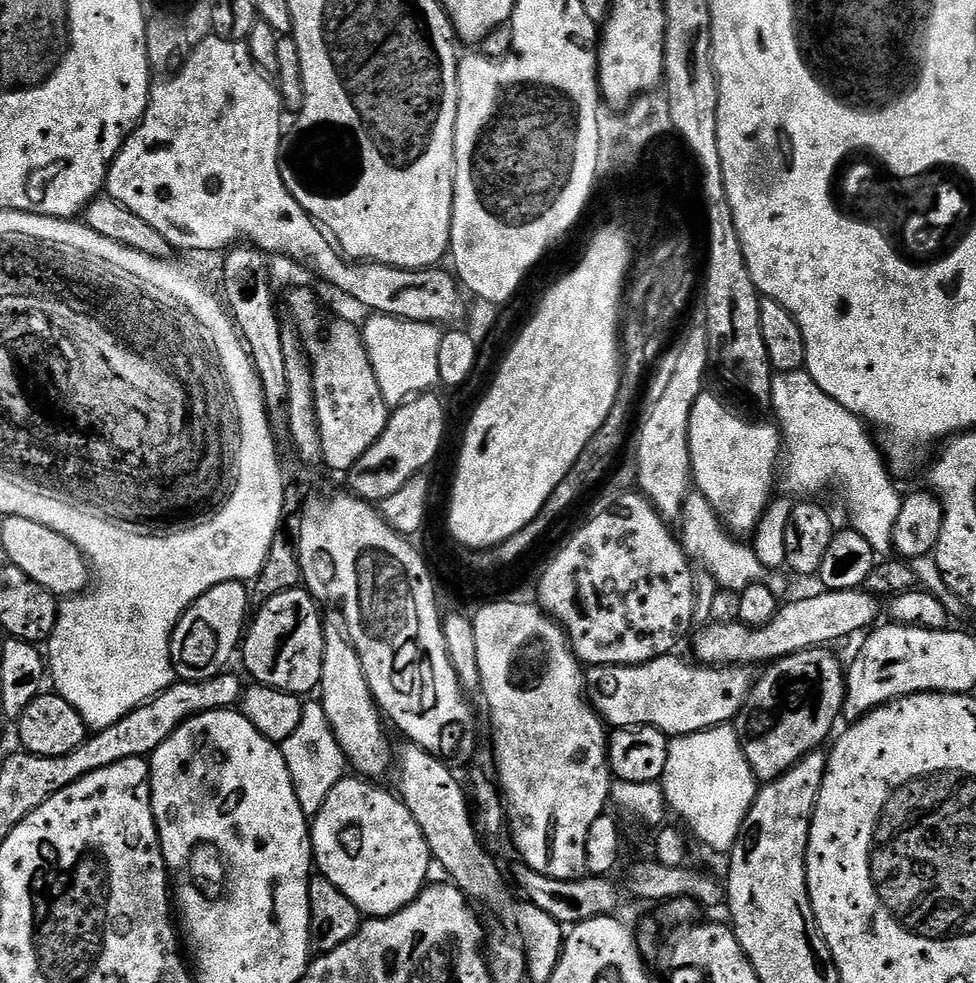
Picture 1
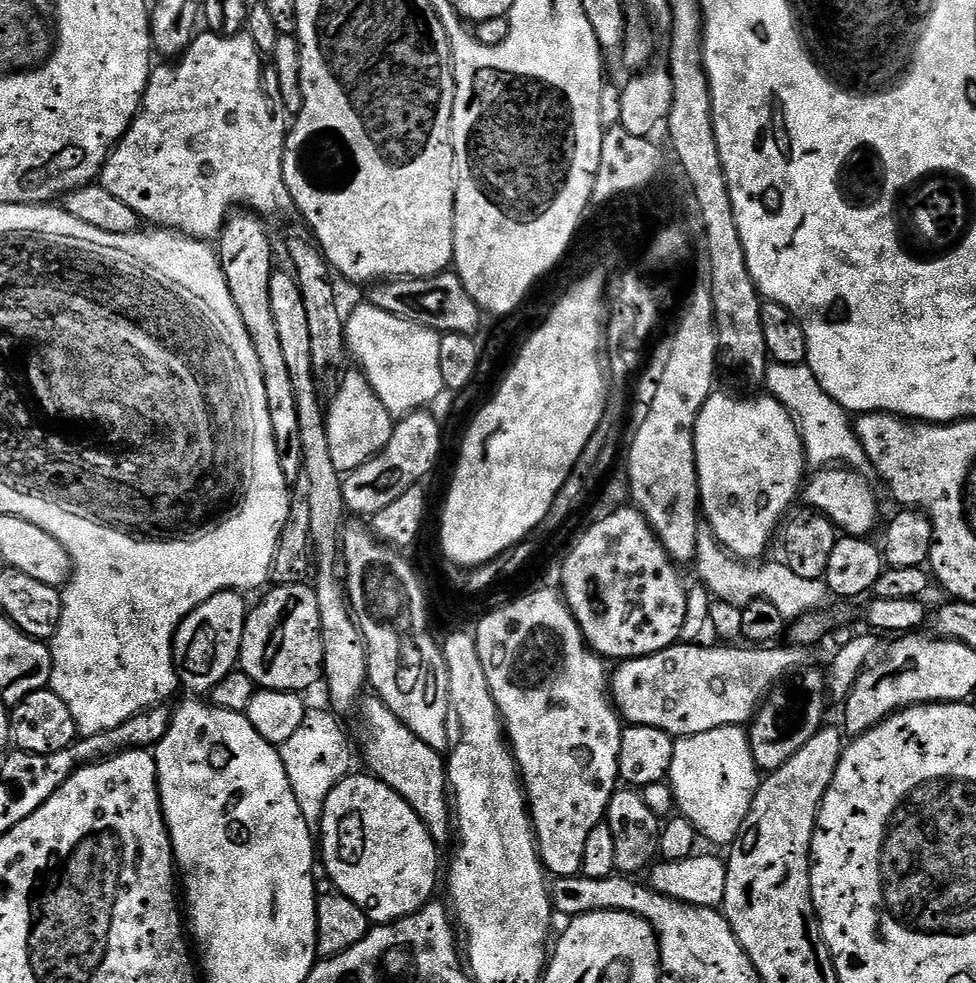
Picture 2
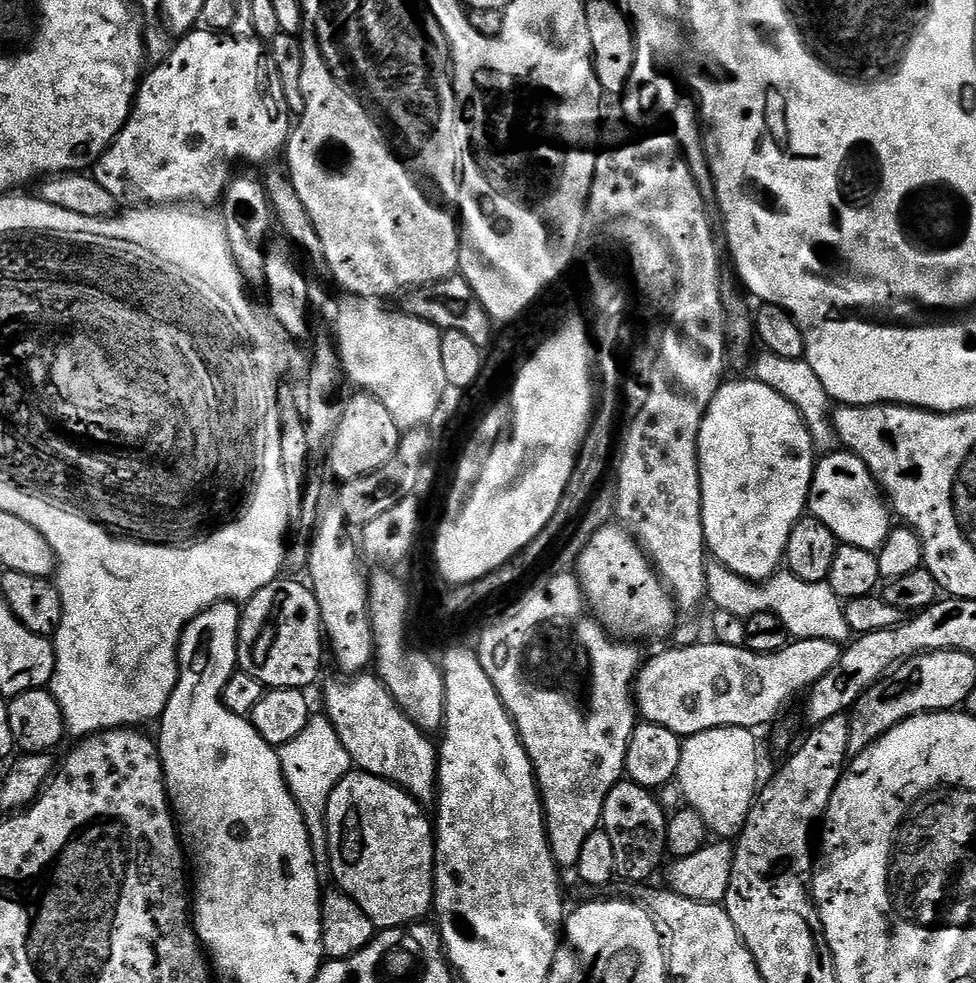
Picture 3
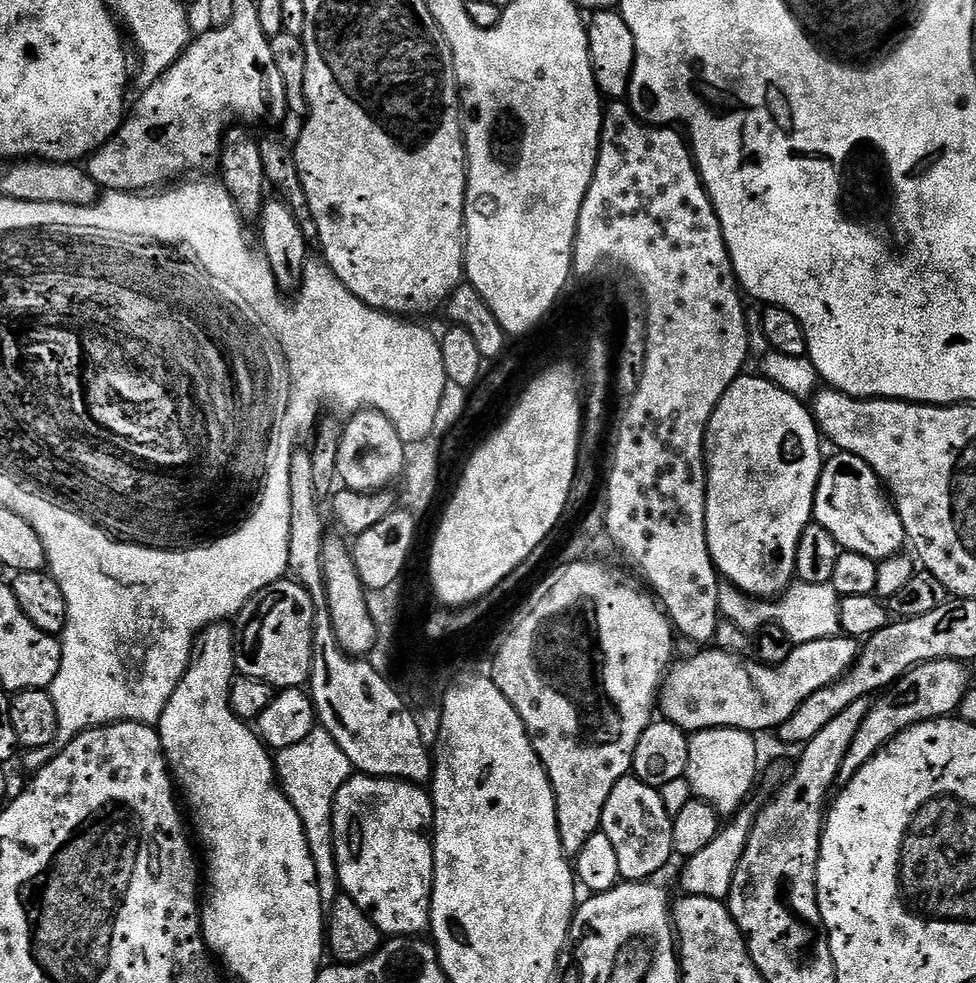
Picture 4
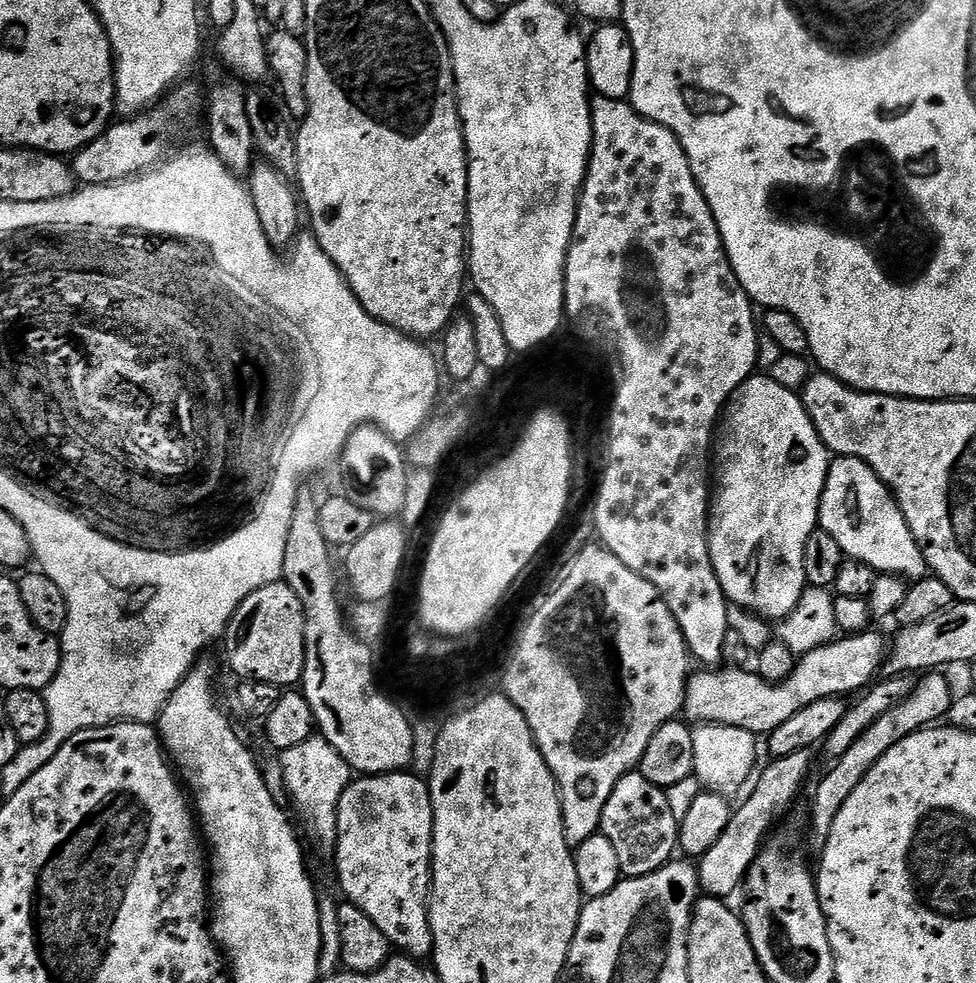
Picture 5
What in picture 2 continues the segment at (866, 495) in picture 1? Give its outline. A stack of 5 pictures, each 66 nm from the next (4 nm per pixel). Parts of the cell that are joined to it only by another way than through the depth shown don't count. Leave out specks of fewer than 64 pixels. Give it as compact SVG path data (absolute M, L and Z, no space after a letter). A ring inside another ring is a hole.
M769 363L766 374L764 375L764 384L766 385L767 395L772 396L786 411L791 414L796 422L796 431L800 434L802 445L802 456L809 465L813 464L813 469L819 470L829 466L847 466L853 470L864 470L869 467L866 454L860 445L860 439L856 437L856 429L849 413L844 411L844 407L826 390L822 390L822 382L814 374L814 370L808 367L807 363L803 364L777 364Z

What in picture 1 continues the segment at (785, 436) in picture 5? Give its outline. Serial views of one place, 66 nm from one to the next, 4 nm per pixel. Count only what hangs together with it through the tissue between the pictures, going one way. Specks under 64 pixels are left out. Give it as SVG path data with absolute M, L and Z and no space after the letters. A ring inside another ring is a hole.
M711 391L701 392L690 410L690 426L688 427L688 441L690 442L690 458L692 459L692 479L695 491L701 492L714 506L716 515L720 517L729 533L756 531L756 525L769 504L774 499L772 487L778 484L778 469L782 464L782 437L780 429L775 423L751 424L740 416L731 412L733 409L719 395L711 396Z

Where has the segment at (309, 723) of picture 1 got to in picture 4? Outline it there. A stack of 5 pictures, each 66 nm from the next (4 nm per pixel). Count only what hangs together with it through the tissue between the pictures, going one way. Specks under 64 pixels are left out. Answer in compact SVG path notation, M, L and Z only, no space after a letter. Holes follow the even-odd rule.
M313 728L302 742L294 742L294 746L279 749L274 756L276 779L284 796L298 810L298 818L302 818L302 826L306 830L306 842L310 846L310 858L314 862L314 874L318 882L318 894L324 909L334 906L334 898L341 895L340 875L336 869L336 851L334 850L334 802L338 798L338 790L354 774L350 758L342 754L338 742L330 738L325 728Z

